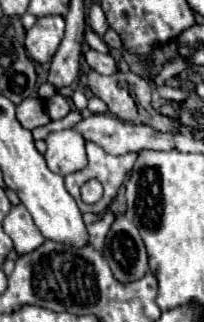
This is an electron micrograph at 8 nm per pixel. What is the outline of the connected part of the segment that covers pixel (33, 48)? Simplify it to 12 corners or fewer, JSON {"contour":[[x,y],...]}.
{"contour":[[44,16],[26,32],[28,56],[48,64],[64,38],[64,18]]}

